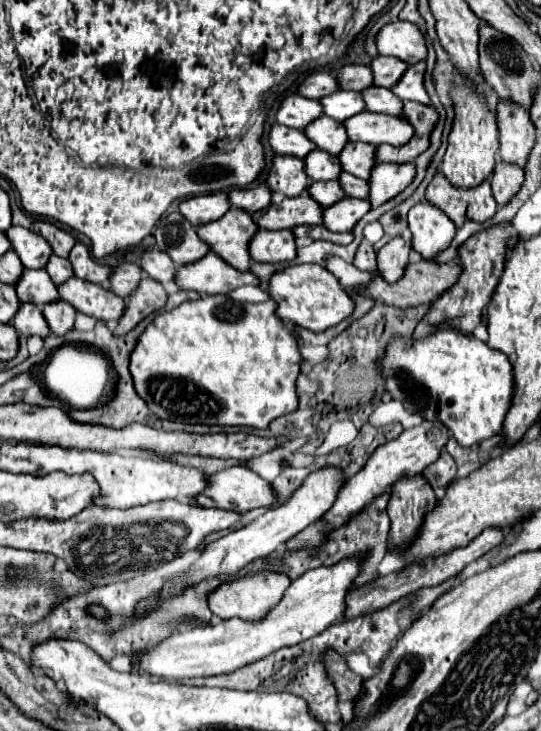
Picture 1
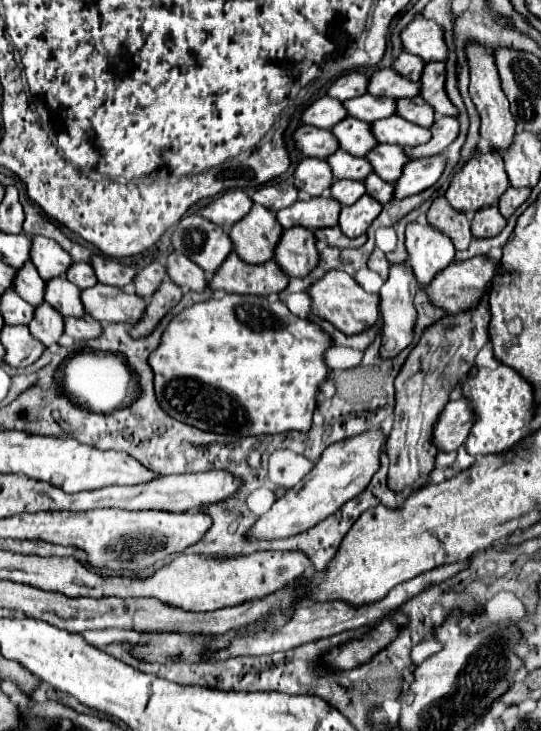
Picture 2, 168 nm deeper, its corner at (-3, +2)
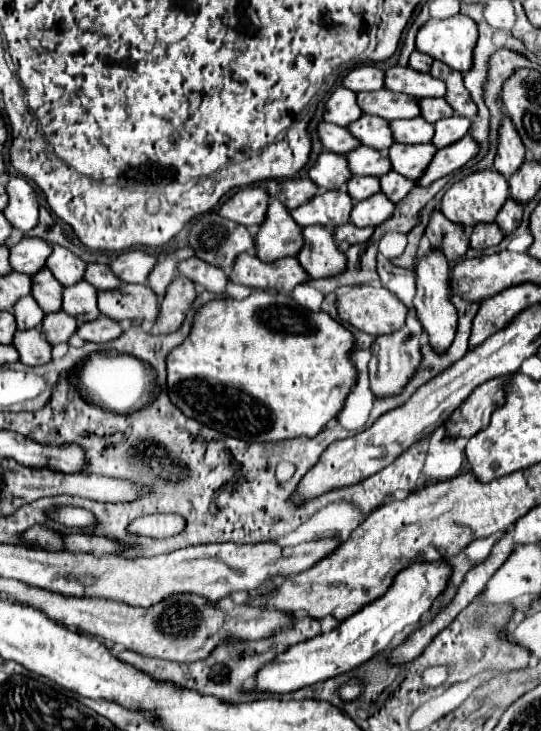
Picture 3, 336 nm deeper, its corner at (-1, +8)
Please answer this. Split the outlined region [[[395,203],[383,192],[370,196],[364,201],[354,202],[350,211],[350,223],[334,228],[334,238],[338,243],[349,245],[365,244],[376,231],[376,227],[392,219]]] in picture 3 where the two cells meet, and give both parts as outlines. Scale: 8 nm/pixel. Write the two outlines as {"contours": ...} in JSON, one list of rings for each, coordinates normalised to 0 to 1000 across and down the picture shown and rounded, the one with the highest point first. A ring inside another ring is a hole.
{"contours":[[[[708,263],[684,268],[673,275],[654,276],[647,289],[647,305],[658,311],[697,311],[725,300],[730,289],[730,278],[717,272]]],[[[640,305],[617,312],[617,326],[625,332],[645,332],[645,335],[675,334],[695,316],[695,311],[658,311],[652,305]]]]}

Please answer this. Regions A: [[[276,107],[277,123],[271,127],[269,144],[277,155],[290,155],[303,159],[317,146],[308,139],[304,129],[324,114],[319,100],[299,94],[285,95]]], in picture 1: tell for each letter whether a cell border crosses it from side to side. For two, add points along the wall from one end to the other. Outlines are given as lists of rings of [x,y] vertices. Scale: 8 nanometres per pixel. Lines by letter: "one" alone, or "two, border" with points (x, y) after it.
A: two, border (276, 123), (290, 126), (303, 130)

